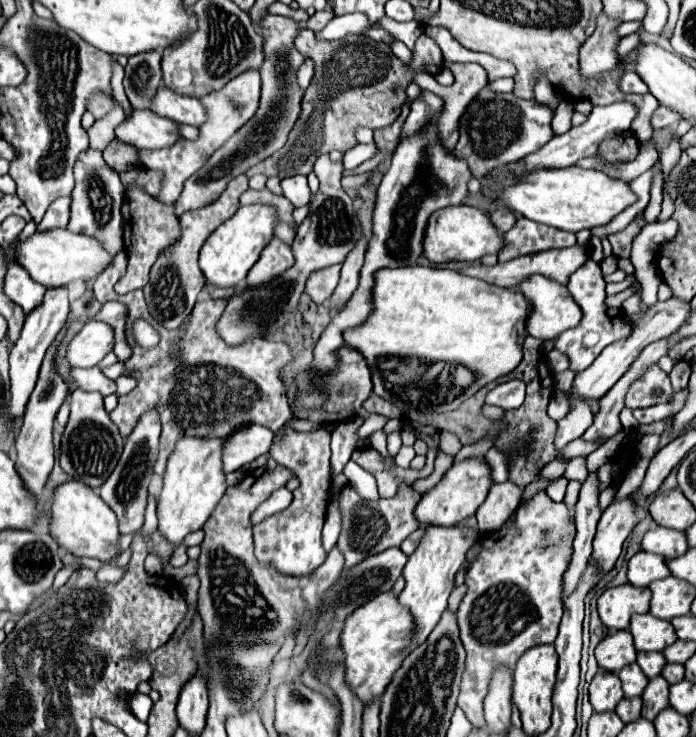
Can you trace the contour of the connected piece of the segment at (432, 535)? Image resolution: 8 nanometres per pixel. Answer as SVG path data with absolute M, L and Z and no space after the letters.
M454 526L454 528L426 528L426 536L422 538L422 546L416 548L416 552L408 558L404 566L404 580L406 586L398 596L398 602L402 606L408 606L412 618L414 618L414 634L412 642L406 648L408 652L416 650L420 644L426 642L428 634L438 624L442 612L446 610L448 596L454 588L454 574L460 570L460 566L466 560L468 548L476 542L478 532L468 526Z

